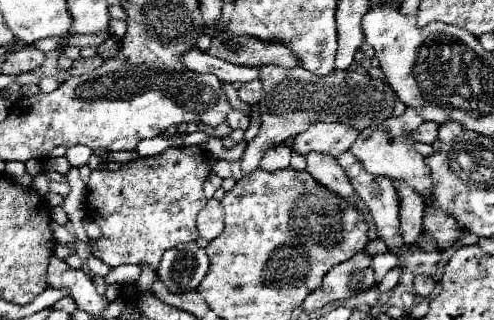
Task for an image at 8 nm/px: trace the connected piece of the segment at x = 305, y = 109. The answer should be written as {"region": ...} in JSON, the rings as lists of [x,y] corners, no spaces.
{"region":[[[264,66],[260,68],[260,72],[264,72],[264,76],[260,76],[264,84],[264,94],[258,104],[262,126],[258,136],[252,142],[248,142],[240,160],[244,176],[258,168],[260,158],[270,146],[298,136],[314,122],[344,122],[358,130],[364,130],[392,116],[392,88],[380,80],[374,82],[374,78],[370,78],[368,74],[360,74],[356,70],[336,70],[332,76],[314,76],[304,68],[288,70],[280,66]]]}

